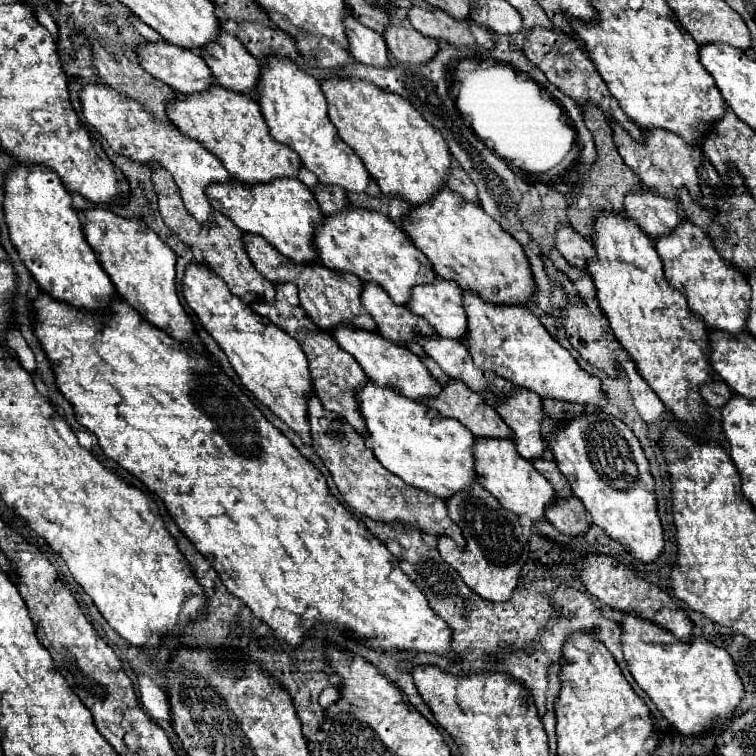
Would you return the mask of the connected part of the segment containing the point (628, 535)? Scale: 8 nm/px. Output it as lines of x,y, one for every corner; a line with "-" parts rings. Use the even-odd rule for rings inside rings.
585,412
565,426
545,434
573,494
585,504
593,522
629,550
637,560
651,562
663,552
663,526
657,516
649,462
635,434
607,412

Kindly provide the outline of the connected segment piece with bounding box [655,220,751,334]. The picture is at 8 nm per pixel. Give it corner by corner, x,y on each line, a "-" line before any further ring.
683,220
679,230
673,230
663,238
655,238
655,250
663,260
667,282
687,296
691,310
701,316
709,328
719,328
731,334
745,330
751,300
747,276
739,274
735,266
719,256
711,238
699,226

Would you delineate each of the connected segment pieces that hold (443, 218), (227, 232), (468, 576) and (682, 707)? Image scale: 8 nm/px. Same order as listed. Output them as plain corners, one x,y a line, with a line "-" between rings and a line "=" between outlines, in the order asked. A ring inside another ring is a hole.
443,188
431,202
411,208
401,228
429,258
437,276
453,280
465,290
475,290
493,304
525,306
531,302
535,282
523,248
481,206
467,202
461,194
=
151,166
153,174
151,174
151,182
155,186
157,198
159,198
159,212
163,216
163,222
187,244
187,246
197,246
203,252
203,258
207,262
207,266
219,276
223,278
223,282
229,286
229,290
239,296
245,304
255,302
257,298
263,298
267,302
275,300
275,284
269,282
267,278
263,278
255,266
251,264
245,246
243,246
243,232
239,228
233,226
233,222
225,216
219,214
219,210
211,212
211,218
207,222
197,222
195,218
191,218
191,214
185,210
181,196
179,196
179,188
175,186
171,174
167,174
167,170
163,170
161,166
=
477,482
475,486
471,486
471,490
467,490
467,494
455,494
455,498
451,498
451,502
445,504
449,518
463,532
465,548
461,550
447,536
437,536
437,550
441,558
449,566
453,566
461,574
465,584
481,598
493,602
509,600
519,584
519,572
529,554
529,544
523,536
517,516
511,514
511,510
505,510
497,502
497,498
493,494
487,494
487,490
483,490
483,486
479,486
=
621,614
621,648
625,662
639,688
653,700
657,710
685,736
701,736
715,720
729,720
743,698
743,682
735,672
731,656
713,642
697,636
689,642
675,638
669,630
633,614

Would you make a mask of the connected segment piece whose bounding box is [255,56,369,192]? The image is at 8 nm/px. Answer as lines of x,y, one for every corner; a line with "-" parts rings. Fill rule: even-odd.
271,56
261,62
261,74
255,92
271,136
277,142
291,146
299,154
303,166
309,168
319,178
319,182
337,184
349,192
365,192
369,184
369,172
353,148
349,148
339,138
337,128
327,116
325,94
313,76
301,72
289,58

